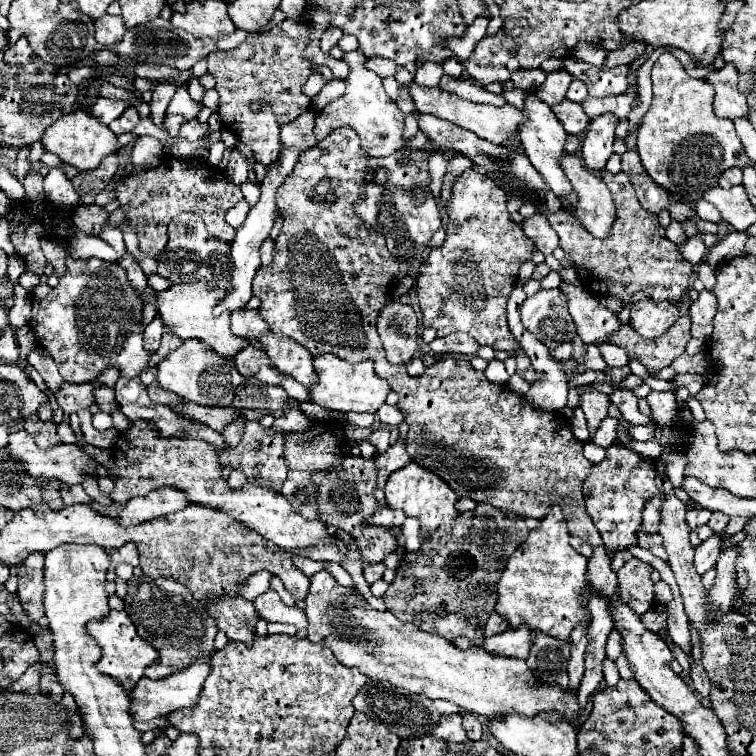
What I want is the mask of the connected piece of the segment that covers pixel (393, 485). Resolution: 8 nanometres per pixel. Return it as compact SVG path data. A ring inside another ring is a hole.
M409 463L403 469L391 473L391 477L385 485L385 499L387 499L387 507L403 509L407 517L419 519L423 539L429 539L433 535L433 531L439 529L441 525L451 525L453 519L457 517L455 491L449 485L445 485L437 475L419 467L417 463Z

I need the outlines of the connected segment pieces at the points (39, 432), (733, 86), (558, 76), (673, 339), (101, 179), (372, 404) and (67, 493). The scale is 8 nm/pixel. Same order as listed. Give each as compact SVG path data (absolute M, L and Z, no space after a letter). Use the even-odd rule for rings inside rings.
M33 413L29 415L29 419L26 419L24 428L33 436L39 448L49 449L61 443L61 439L57 437L57 425L53 423L53 419L43 421L39 419L37 413Z
M726 63L721 71L713 71L707 81L715 87L715 99L713 99L713 109L717 117L723 119L741 119L747 117L747 101L743 93L738 89L738 71L732 63Z
M565 69L551 71L551 73L547 73L547 79L543 81L543 85L539 85L539 89L535 93L547 105L557 105L559 101L565 99L565 93L567 93L571 81L573 81L573 77Z
M683 315L661 337L643 339L631 325L623 325L623 329L619 329L619 333L615 333L609 343L625 349L627 357L637 357L649 373L657 373L659 369L671 365L671 361L685 351L685 345L691 339L689 327L691 319Z
M109 155L105 157L97 169L91 169L91 171L83 171L83 173L77 173L71 183L79 195L79 201L81 205L93 205L95 203L95 197L105 189L105 185L113 179L113 175L117 173L121 161L117 155Z
M321 355L313 359L315 373L319 375L319 383L309 391L311 401L325 407L327 411L355 411L355 413L377 413L377 409L385 403L389 395L389 383L375 375L373 363L347 363L335 355Z
M61 483L61 497L65 506L74 504L90 504L93 499L85 493L85 489L81 484L67 485Z

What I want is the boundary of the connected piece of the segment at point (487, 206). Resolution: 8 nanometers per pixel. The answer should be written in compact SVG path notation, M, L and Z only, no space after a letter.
M473 169L455 179L451 203L447 203L445 209L449 215L445 241L439 249L429 253L415 283L425 327L433 327L437 337L465 331L475 337L479 345L489 345L507 353L519 351L517 373L523 375L527 383L539 381L539 375L531 369L531 361L527 361L527 355L511 335L505 315L507 297L517 283L519 267L529 261L535 251L533 241L529 241L521 227L511 221L505 191L487 175L479 175Z

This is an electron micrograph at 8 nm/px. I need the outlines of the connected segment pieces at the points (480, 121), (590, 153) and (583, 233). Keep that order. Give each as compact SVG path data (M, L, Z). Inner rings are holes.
M411 81L407 85L407 89L409 89L409 95L411 95L411 99L413 99L413 103L415 103L415 107L417 107L419 113L435 115L439 119L445 119L445 121L449 121L453 125L459 125L459 127L467 129L467 131L473 131L479 137L483 137L487 141L493 141L493 143L499 143L499 145L503 145L509 139L513 139L515 133L519 131L519 125L525 121L523 113L519 109L515 109L513 105L509 105L509 103L505 103L503 107L485 105L485 103L473 103L473 101L461 99L461 97L457 97L453 93L447 93L443 89L437 89L437 87L435 89L421 87L415 81Z
M613 113L599 115L591 121L589 131L581 143L581 157L589 169L593 171L605 169L605 163L613 153L617 121L619 119L615 119Z
M603 171L601 179L607 183L611 197L615 201L615 225L611 227L611 237L595 239L573 215L567 215L565 209L549 213L549 225L559 237L559 247L565 251L565 257L577 269L577 275L583 287L597 297L617 297L623 307L631 303L631 297L639 291L645 291L653 301L673 301L677 303L681 295L689 289L693 277L693 265L685 261L675 243L659 235L657 215L645 211L635 197L635 189L629 177L621 171L617 175Z

